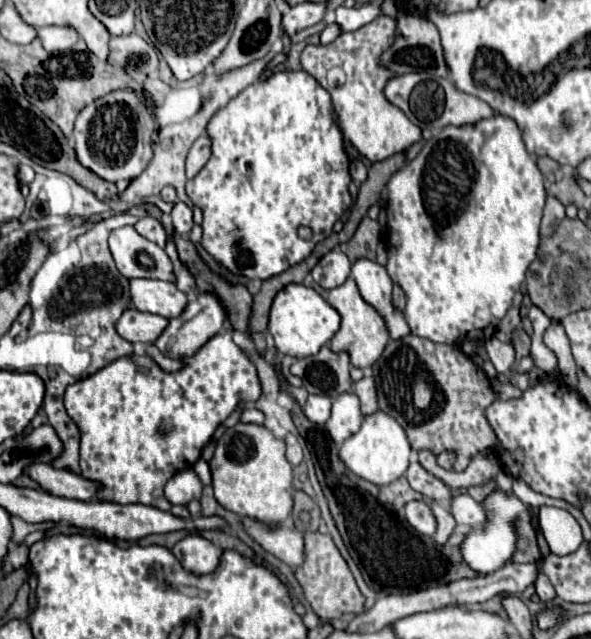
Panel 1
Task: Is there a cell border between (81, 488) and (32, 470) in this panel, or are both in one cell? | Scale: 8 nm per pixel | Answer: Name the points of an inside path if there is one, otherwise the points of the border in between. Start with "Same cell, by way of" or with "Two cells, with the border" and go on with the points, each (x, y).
Same cell, by way of (76, 483)

